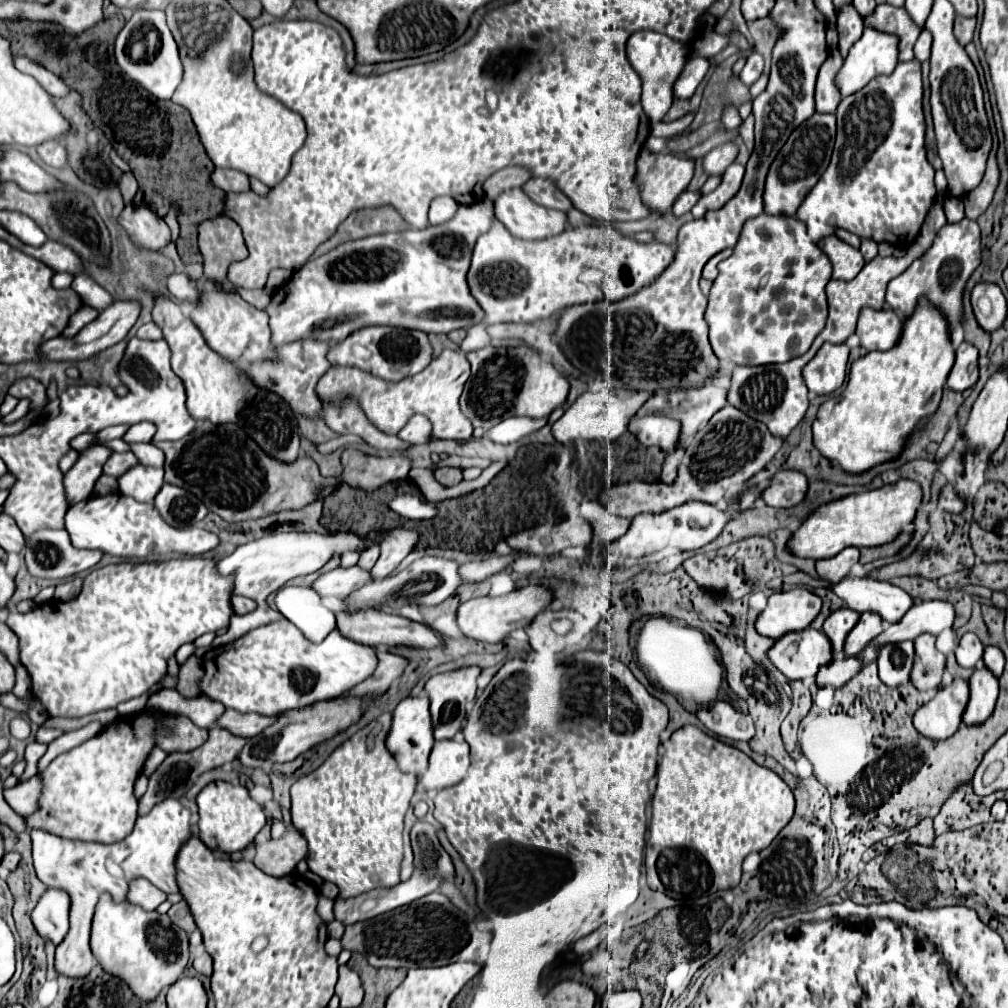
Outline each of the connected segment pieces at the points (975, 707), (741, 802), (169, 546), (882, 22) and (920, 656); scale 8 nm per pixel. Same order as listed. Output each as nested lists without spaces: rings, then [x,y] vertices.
[[[988,667],[976,669],[970,679],[970,701],[962,715],[964,725],[982,723],[990,717],[990,711],[994,711],[994,703],[998,699],[998,679],[992,675]]]
[[[684,725],[680,727],[678,731],[672,733],[672,737],[664,743],[664,755],[658,763],[658,785],[656,785],[656,791],[654,791],[654,797],[652,797],[652,817],[650,817],[650,837],[646,841],[646,855],[644,855],[644,867],[646,867],[646,881],[648,881],[648,887],[654,889],[654,891],[660,891],[660,893],[666,893],[668,897],[676,899],[676,901],[682,901],[686,899],[696,899],[696,897],[702,897],[706,893],[716,893],[716,891],[722,891],[722,889],[732,889],[740,883],[740,875],[742,875],[742,861],[746,855],[750,855],[752,851],[762,851],[764,847],[768,847],[772,843],[772,839],[780,833],[782,827],[786,827],[786,823],[792,819],[794,815],[794,795],[790,791],[790,787],[776,775],[772,773],[770,769],[766,767],[760,767],[756,765],[748,755],[744,755],[742,751],[706,735],[704,731],[700,731],[698,727],[694,725]]]
[[[120,493],[90,497],[88,501],[70,507],[66,513],[66,531],[70,533],[72,545],[78,549],[100,549],[102,553],[130,559],[148,559],[164,553],[202,555],[216,549],[220,543],[218,535],[200,527],[174,529],[164,523],[152,503],[138,503],[136,499]]]
[[[878,5],[870,15],[864,17],[864,27],[872,27],[882,33],[898,37],[898,61],[912,61],[912,47],[920,35],[920,29],[910,23],[906,9],[894,9],[890,5]]]
[[[928,633],[914,639],[914,663],[910,671],[910,681],[920,691],[938,689],[942,681],[946,657],[936,649],[934,641],[934,635]]]

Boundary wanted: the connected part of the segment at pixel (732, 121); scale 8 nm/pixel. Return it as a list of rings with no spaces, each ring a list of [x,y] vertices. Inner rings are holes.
[[[726,105],[724,107],[724,113],[722,113],[722,119],[720,121],[722,121],[722,125],[726,129],[736,129],[736,127],[742,125],[742,119],[738,119],[738,111],[736,111],[734,105]]]

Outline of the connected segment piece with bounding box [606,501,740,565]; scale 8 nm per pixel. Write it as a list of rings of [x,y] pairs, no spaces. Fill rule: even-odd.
[[[730,501],[726,511],[720,511],[718,507],[708,503],[684,503],[682,507],[674,507],[660,515],[638,515],[632,519],[630,531],[626,531],[626,535],[618,539],[618,543],[612,543],[610,547],[606,547],[606,553],[608,553],[606,559],[610,565],[620,565],[624,559],[642,559],[668,545],[680,551],[704,547],[706,543],[714,541],[720,535],[724,525],[734,515],[738,515],[738,511],[740,511],[738,501]]]

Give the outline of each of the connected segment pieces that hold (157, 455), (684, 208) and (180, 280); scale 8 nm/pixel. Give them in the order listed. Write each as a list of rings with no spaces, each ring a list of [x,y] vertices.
[[[134,443],[130,445],[132,453],[138,457],[142,465],[152,465],[152,467],[162,467],[164,465],[164,453],[152,445],[152,443]]]
[[[684,191],[684,193],[674,201],[674,205],[672,205],[674,215],[684,215],[684,213],[688,213],[688,211],[696,205],[696,201],[698,201],[700,197],[702,197],[700,191]]]
[[[170,273],[164,279],[164,285],[170,289],[172,295],[176,295],[178,299],[186,299],[190,303],[198,301],[200,295],[200,281],[192,281],[190,277],[186,277],[184,273]]]

